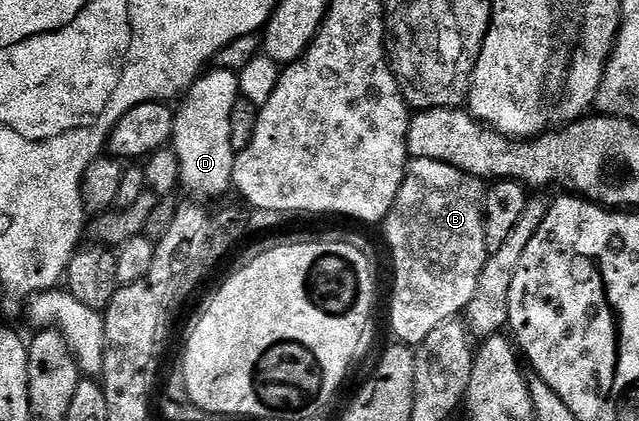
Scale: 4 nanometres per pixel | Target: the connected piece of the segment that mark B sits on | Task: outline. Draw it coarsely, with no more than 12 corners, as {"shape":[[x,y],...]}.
{"shape":[[413,159],[383,220],[389,323],[422,343],[475,297],[486,184]]}

